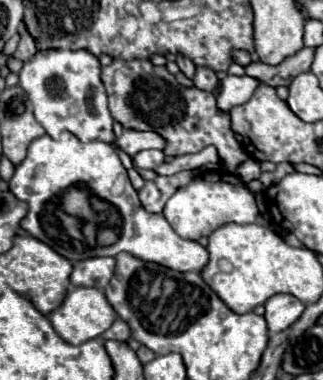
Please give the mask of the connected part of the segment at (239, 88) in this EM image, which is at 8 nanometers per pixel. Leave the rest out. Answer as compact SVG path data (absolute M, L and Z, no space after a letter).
M226 75L226 79L222 79L220 83L220 93L216 97L218 109L222 113L230 113L230 109L234 109L236 105L246 103L254 95L258 85L260 85L258 79L248 75L242 75L242 77Z

